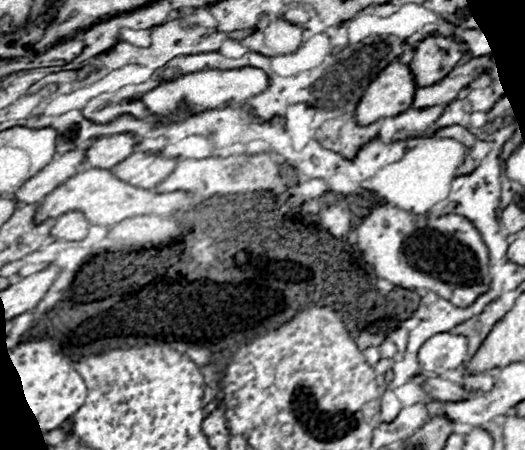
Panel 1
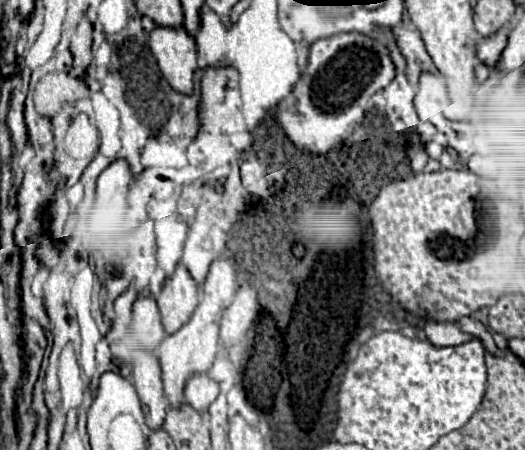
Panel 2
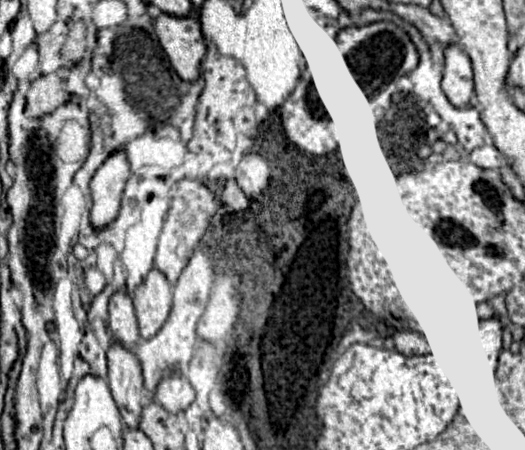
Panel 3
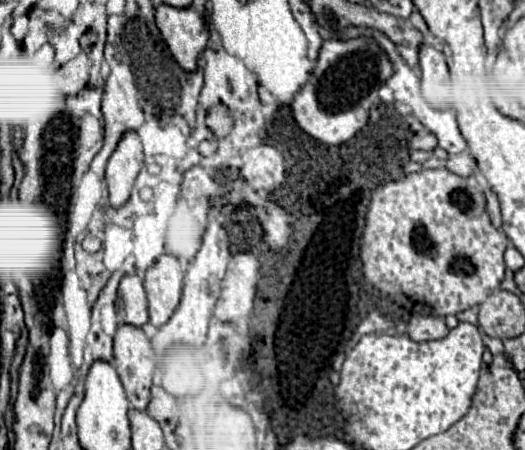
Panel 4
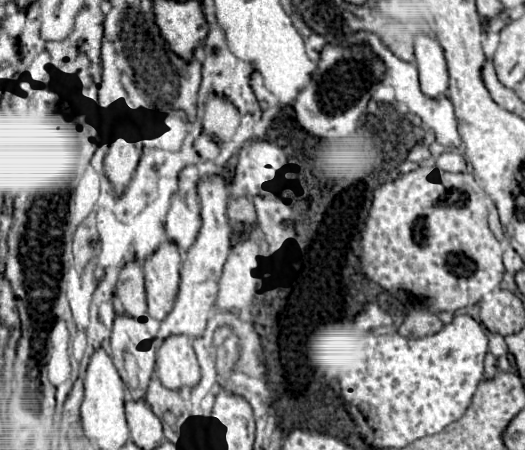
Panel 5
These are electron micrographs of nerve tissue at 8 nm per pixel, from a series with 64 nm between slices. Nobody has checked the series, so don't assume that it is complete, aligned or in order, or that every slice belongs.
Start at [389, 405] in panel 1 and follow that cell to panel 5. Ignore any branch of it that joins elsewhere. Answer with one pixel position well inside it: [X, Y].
[455, 162]

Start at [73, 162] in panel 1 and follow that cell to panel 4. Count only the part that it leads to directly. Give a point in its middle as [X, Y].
[135, 360]

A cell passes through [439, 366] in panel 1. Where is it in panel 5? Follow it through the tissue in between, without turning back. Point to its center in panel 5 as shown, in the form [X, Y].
[434, 73]

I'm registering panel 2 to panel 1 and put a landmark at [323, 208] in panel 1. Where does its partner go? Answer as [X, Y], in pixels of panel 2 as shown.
[258, 167]

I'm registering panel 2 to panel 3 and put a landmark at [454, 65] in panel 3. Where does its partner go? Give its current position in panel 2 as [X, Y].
[424, 80]

